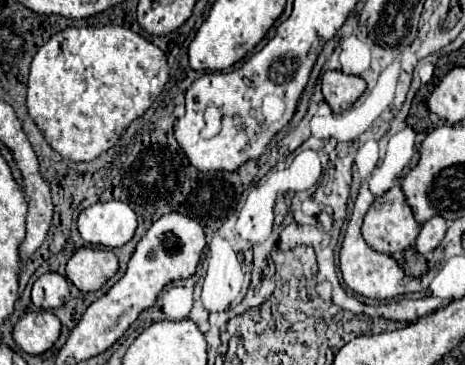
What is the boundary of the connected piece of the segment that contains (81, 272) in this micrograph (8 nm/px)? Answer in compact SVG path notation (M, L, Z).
M80 249L66 265L66 277L80 291L100 289L118 271L118 259L110 249Z

